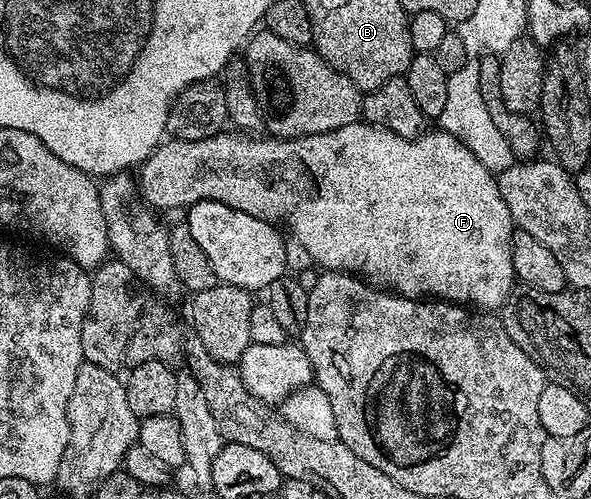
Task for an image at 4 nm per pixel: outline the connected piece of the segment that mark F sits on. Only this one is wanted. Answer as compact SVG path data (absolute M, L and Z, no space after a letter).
M361 120L342 128L334 128L334 132L308 134L305 138L256 138L260 136L249 136L244 132L221 132L206 140L164 140L139 167L138 194L149 207L160 212L214 200L218 204L238 208L238 212L246 212L246 216L258 216L258 220L266 220L277 227L288 225L287 233L292 233L297 244L324 270L340 270L349 276L359 276L373 288L395 292L406 298L467 304L484 312L499 311L517 285L512 259L514 223L510 208L506 208L506 200L502 200L497 175L488 170L486 164L482 164L482 160L478 160L478 156L474 156L474 152L470 152L470 148L466 148L466 144L462 144L453 134L447 134L439 128L433 130L433 134L425 132L419 138L403 138L381 126L372 126Z

